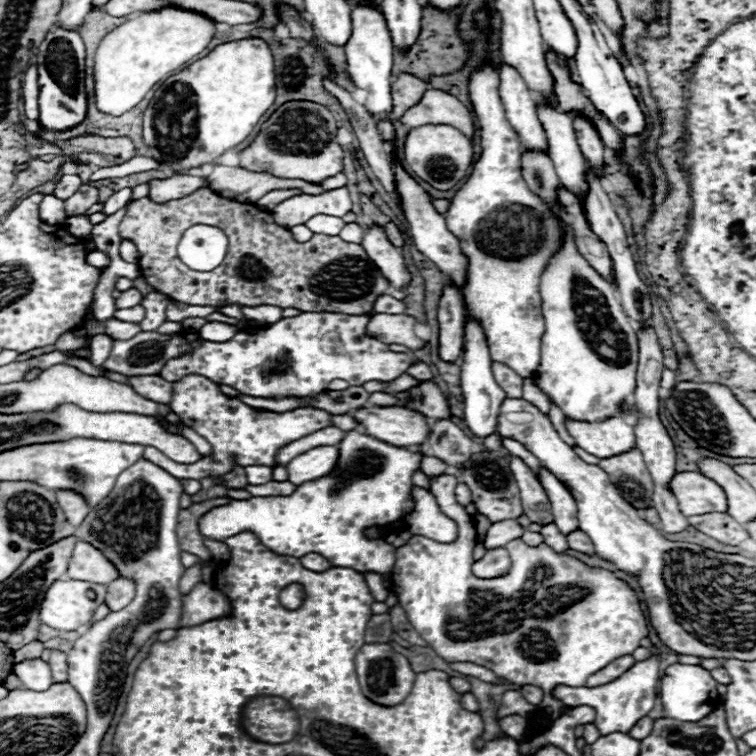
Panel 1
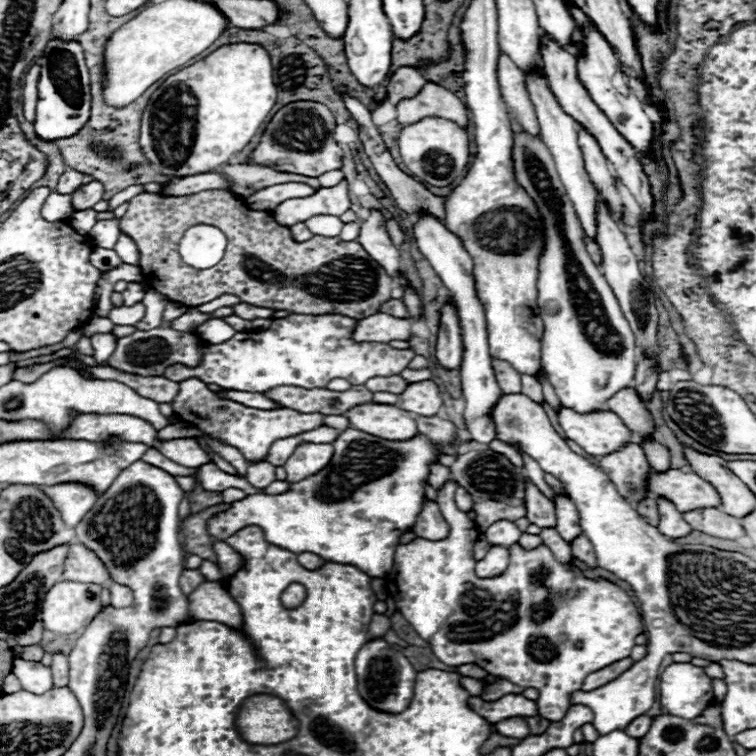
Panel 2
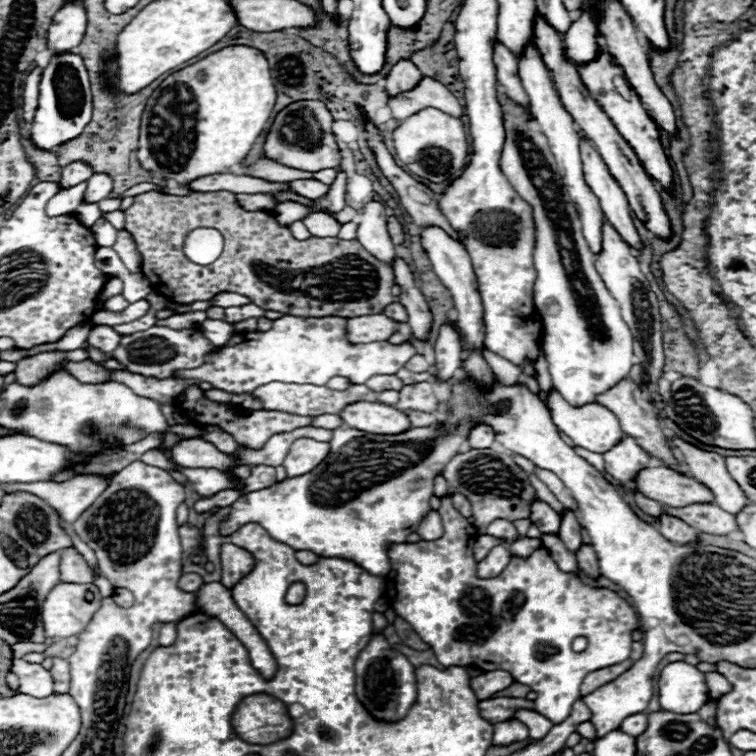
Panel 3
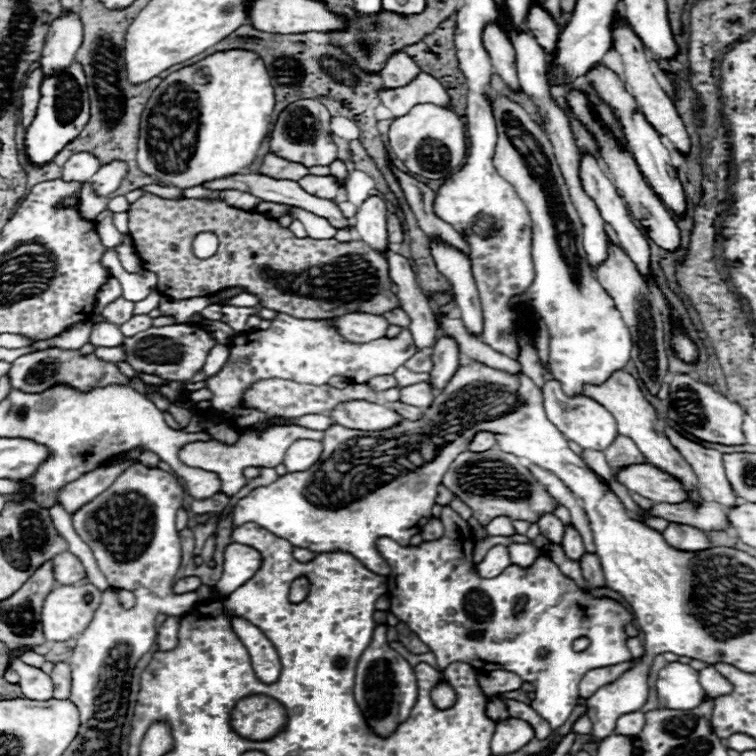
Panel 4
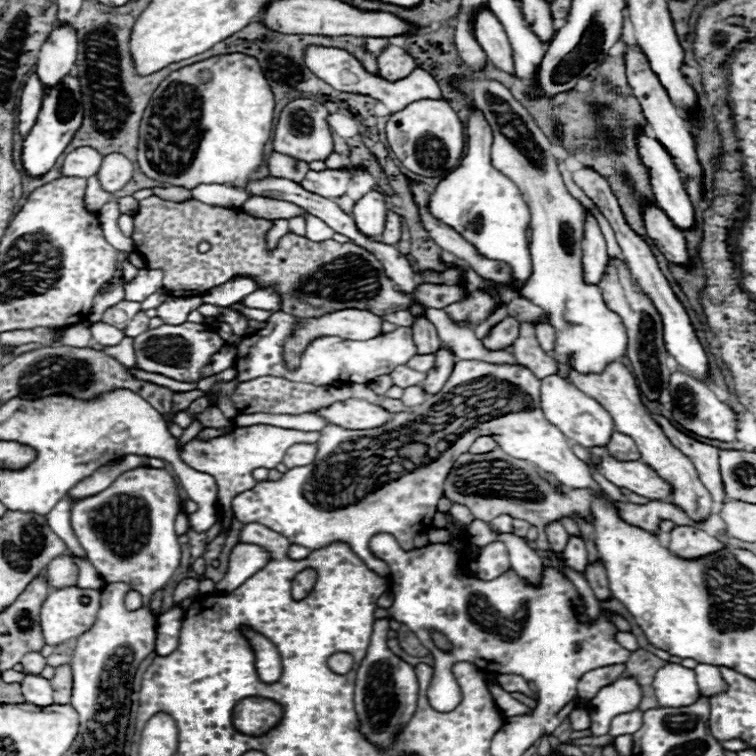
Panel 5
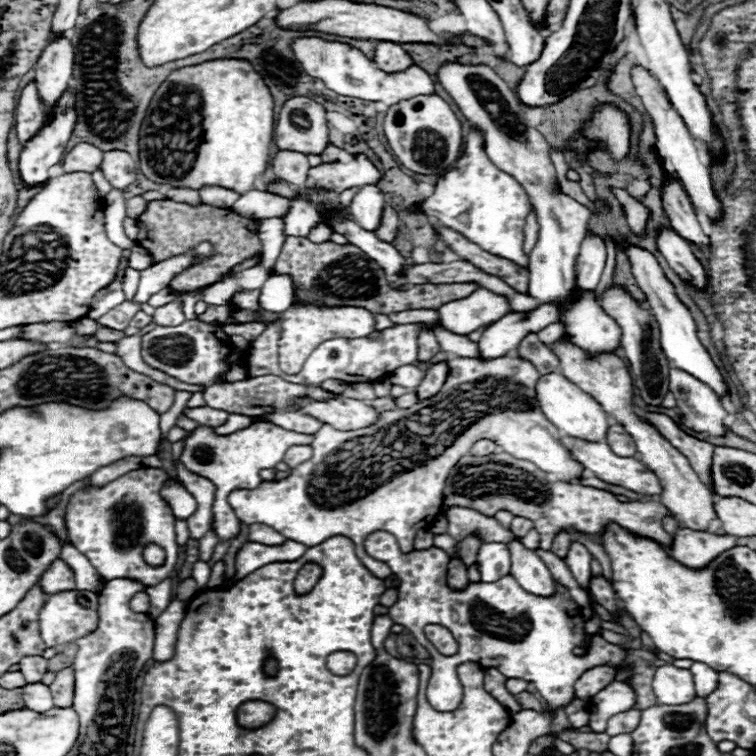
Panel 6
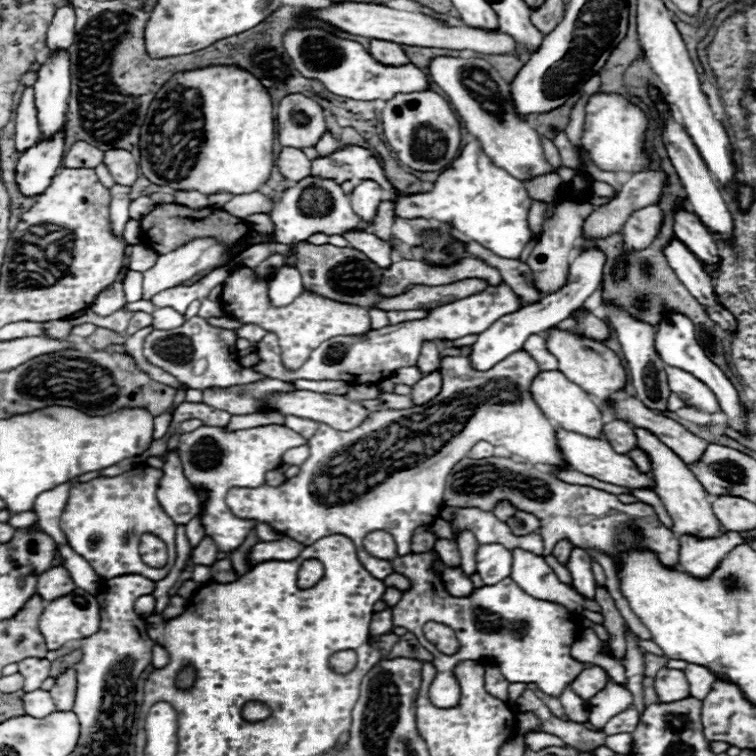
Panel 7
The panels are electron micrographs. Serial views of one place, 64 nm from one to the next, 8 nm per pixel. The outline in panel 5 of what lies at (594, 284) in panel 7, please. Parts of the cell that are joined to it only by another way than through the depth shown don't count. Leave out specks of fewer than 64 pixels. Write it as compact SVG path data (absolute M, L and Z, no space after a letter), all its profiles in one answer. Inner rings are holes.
M586 212L586 224L584 224L584 236L582 236L582 268L584 268L584 278L590 284L598 284L602 278L602 272L608 262L608 250L606 250L606 240L600 232L598 220ZM504 318L500 324L496 324L482 342L488 346L488 350L502 350L506 346L512 346L518 338L518 322L514 318Z

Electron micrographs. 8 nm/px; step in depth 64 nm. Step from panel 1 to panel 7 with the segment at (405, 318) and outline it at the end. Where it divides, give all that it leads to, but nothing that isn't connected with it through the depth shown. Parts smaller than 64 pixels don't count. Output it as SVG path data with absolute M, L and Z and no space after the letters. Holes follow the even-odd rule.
M236 268L226 278L222 308L228 316L240 320L242 324L258 324L268 332L276 332L286 370L298 370L306 362L310 352L318 348L324 340L330 340L334 336L358 336L370 330L370 316L366 308L336 304L334 300L324 300L312 292L304 292L300 298L284 308L270 306L266 282L256 282L250 268Z

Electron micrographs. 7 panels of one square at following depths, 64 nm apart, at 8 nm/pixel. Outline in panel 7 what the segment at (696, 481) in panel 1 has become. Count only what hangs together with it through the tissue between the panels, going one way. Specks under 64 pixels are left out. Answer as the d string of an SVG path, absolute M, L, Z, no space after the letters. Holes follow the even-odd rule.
M556 428L558 432L558 444L562 450L564 460L568 460L568 464L572 464L574 470L588 474L592 478L598 478L602 482L608 484L616 484L616 486L624 486L624 488L654 488L654 476L652 474L642 474L638 470L638 466L632 462L632 458L624 456L624 454L616 454L614 448L606 442L606 440L588 440L586 436L576 436L574 432L564 432L562 428Z

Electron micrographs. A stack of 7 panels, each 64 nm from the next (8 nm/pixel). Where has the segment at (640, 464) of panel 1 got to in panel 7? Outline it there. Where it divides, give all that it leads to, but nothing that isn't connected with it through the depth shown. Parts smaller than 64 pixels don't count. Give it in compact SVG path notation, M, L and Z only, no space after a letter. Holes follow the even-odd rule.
M614 420L604 426L604 440L608 440L618 454L628 454L632 448L636 448L636 436L630 424L622 420Z

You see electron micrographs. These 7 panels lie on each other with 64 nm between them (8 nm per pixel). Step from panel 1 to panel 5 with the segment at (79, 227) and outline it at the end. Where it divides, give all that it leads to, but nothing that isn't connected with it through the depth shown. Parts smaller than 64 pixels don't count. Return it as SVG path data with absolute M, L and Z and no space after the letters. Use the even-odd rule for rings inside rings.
M96 176L88 178L86 192L84 192L84 206L86 206L86 210L90 210L90 212L96 214L96 212L98 212L98 210L100 210L100 208L110 200L110 198L112 198L110 194L102 192L102 188L100 188Z

